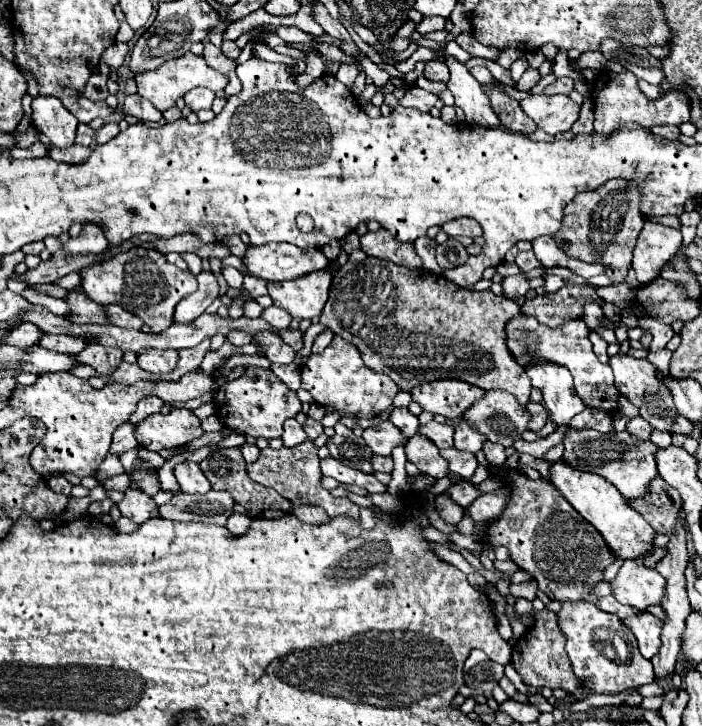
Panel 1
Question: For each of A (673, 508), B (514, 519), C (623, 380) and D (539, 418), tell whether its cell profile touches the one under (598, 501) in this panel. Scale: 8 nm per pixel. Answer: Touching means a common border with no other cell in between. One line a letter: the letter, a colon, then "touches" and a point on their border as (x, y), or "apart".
A: touches (641, 515)
B: touches (583, 517)
C: apart
D: apart

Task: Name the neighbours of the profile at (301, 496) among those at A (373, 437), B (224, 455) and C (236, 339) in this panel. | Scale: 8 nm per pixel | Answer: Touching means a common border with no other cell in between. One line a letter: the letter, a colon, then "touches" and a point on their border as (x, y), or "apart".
A: apart
B: touches (268, 487)
C: apart

